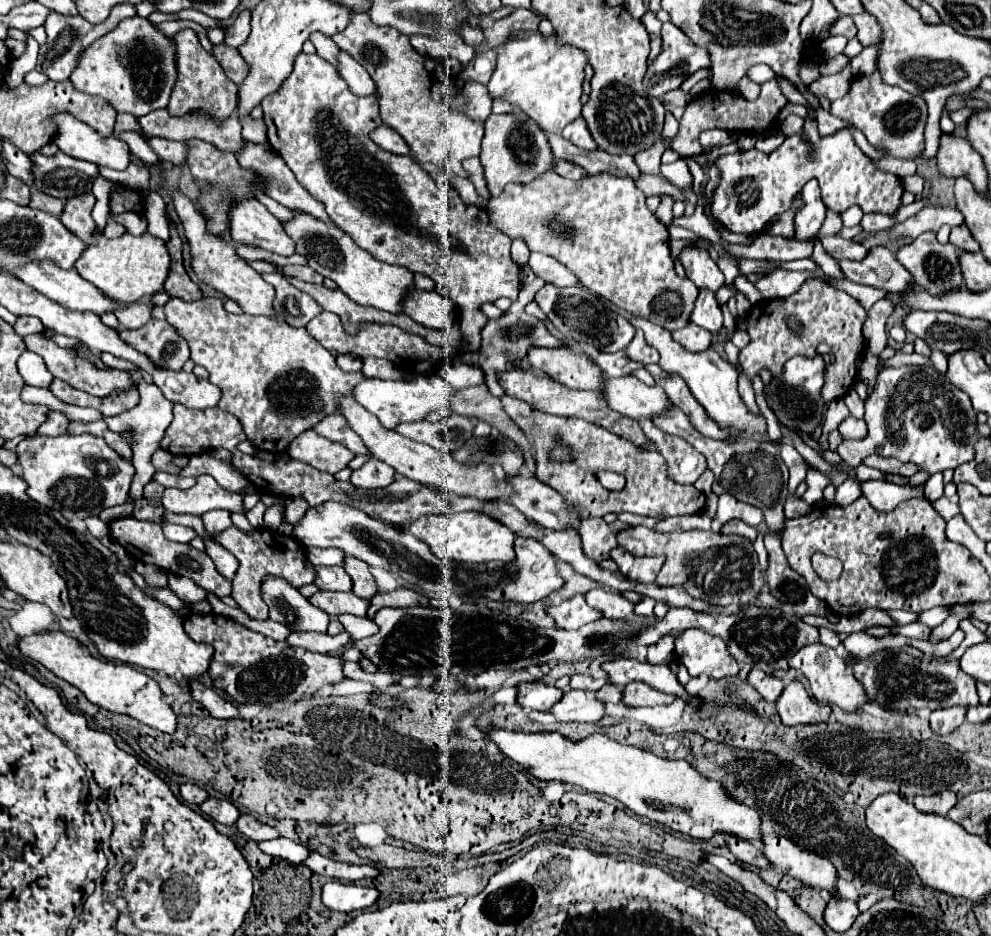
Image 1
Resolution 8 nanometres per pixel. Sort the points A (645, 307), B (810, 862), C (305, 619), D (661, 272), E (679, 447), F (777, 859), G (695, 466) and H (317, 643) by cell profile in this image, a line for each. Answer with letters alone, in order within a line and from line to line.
A D
B F
C
E G
H

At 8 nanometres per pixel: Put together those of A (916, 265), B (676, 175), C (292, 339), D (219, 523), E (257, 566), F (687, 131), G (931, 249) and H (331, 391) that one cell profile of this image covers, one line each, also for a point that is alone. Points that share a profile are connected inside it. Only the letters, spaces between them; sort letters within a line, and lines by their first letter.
A G
B
C H
D
E
F

